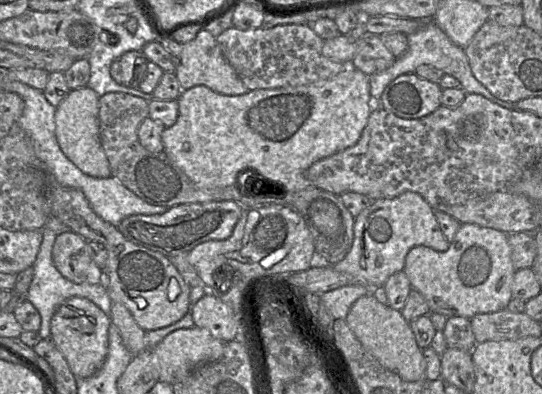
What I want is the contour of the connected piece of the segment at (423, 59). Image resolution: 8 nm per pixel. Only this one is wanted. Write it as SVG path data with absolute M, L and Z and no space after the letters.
M429 21L418 31L407 35L408 50L404 55L396 58L394 64L380 72L370 76L370 94L374 101L374 106L379 106L379 98L385 88L398 76L408 73L415 73L420 65L430 65L444 74L449 74L460 82L460 87L467 93L479 94L486 99L504 108L516 109L515 103L501 100L492 95L473 75L464 48L453 43L450 38L433 21Z

